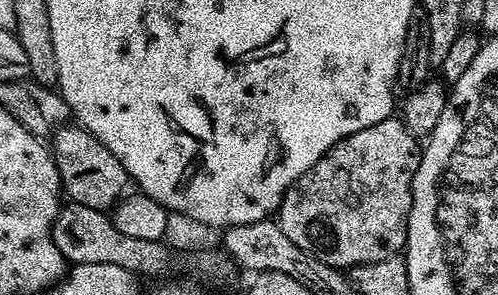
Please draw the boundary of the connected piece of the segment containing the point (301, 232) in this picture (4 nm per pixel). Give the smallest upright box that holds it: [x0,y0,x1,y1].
[277,115,420,271]

